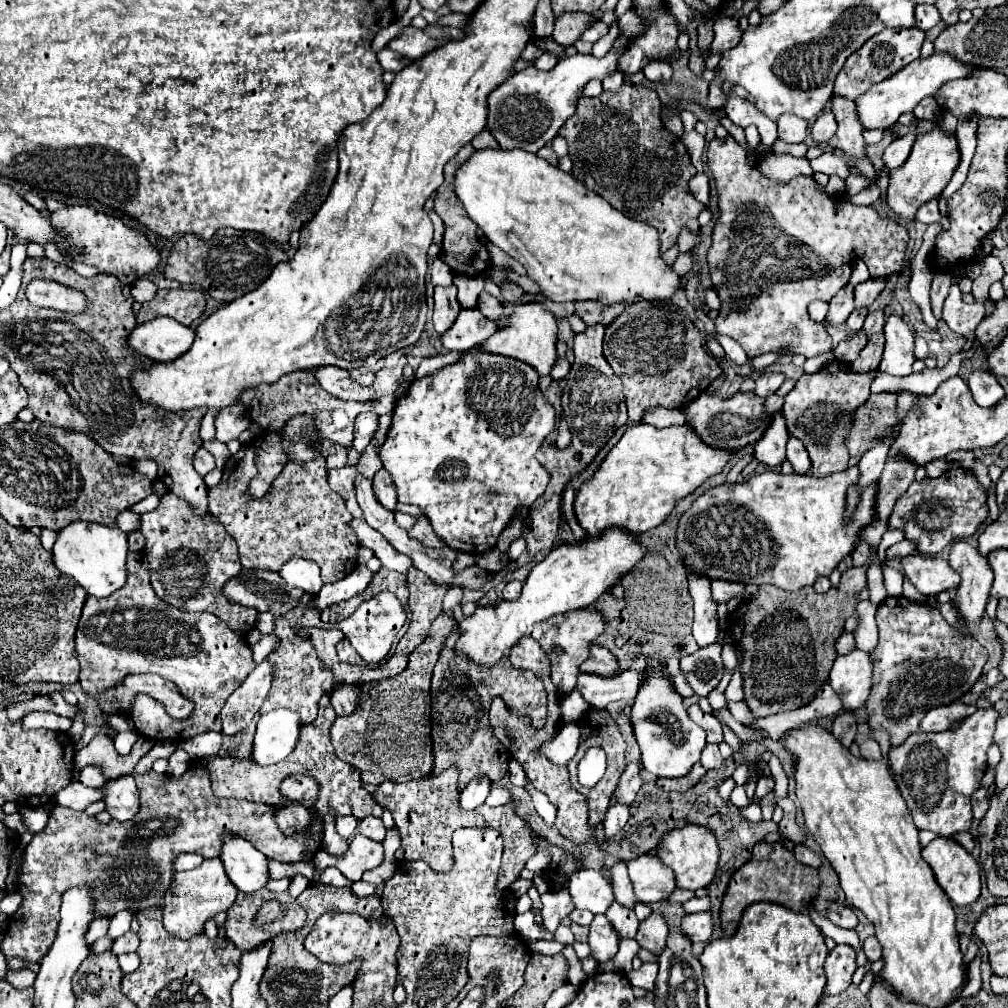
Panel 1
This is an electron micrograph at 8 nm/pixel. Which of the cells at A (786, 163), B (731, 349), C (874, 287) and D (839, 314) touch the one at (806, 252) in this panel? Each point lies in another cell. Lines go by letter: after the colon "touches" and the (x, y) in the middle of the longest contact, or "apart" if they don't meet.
A: touches (778, 181)
B: touches (734, 340)
C: touches (878, 277)
D: touches (837, 292)

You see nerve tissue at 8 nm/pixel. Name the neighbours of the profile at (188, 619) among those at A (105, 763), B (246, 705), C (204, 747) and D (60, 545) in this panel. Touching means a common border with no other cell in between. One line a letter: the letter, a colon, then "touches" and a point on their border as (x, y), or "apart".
A: touches (147, 738)
B: touches (229, 694)
C: touches (198, 734)
D: touches (120, 587)

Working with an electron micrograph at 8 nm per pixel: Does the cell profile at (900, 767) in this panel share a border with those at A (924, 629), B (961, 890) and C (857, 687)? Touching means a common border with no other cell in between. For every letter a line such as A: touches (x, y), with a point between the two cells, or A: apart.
A: touches (906, 739)
B: touches (944, 835)
C: apart

